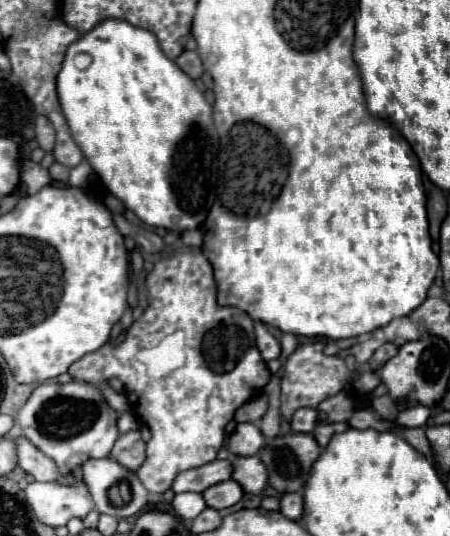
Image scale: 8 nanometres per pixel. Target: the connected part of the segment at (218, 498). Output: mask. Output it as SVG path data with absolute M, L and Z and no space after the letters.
M224 480L222 484L214 484L214 486L206 488L206 492L202 492L202 496L210 508L220 510L220 508L234 506L242 498L242 488L234 480Z

